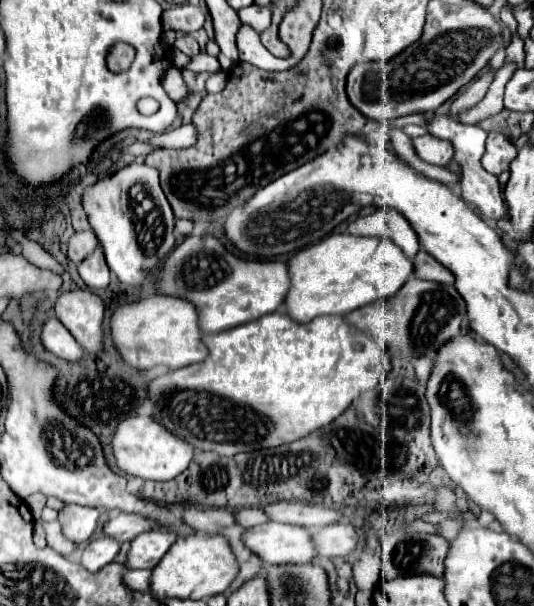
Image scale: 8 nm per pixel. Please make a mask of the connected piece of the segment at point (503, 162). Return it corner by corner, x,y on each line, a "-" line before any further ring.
488,133
486,141
486,153
482,157
482,165
488,173
500,175
502,171
508,171
510,161
516,157
516,147
512,141
508,141
502,133

